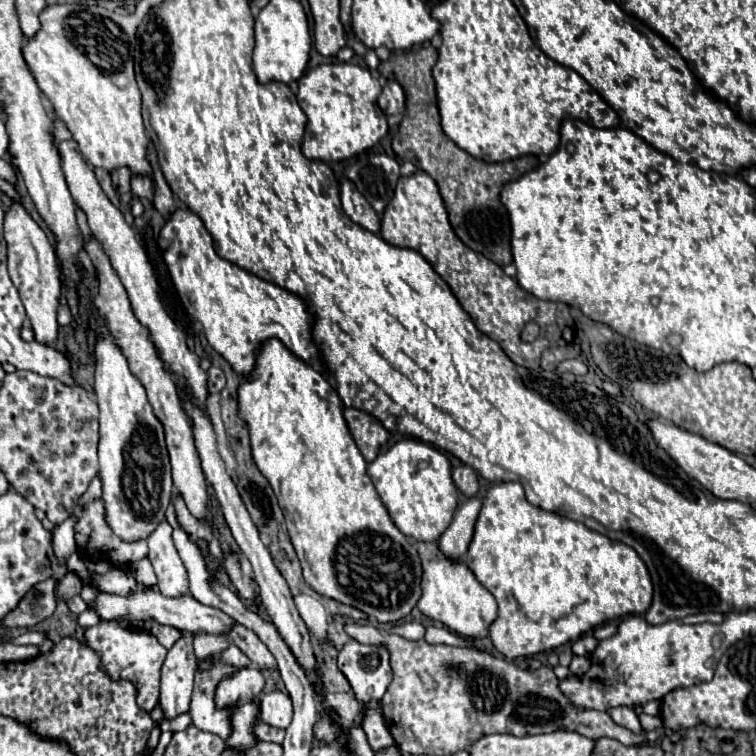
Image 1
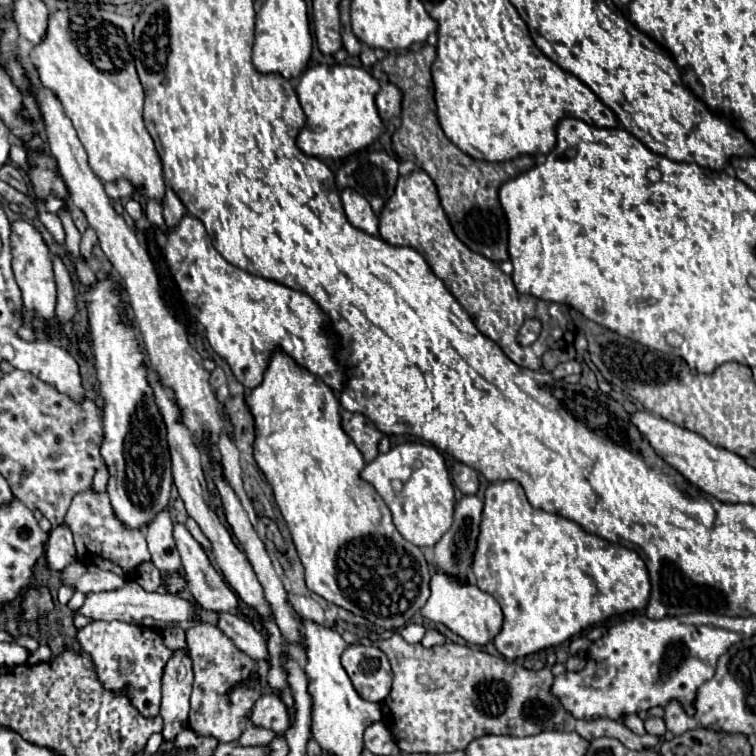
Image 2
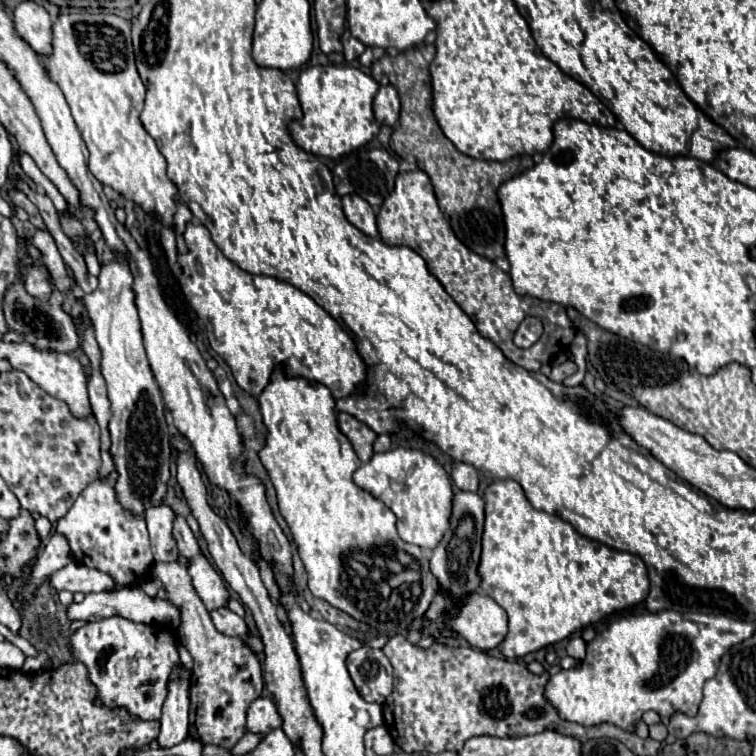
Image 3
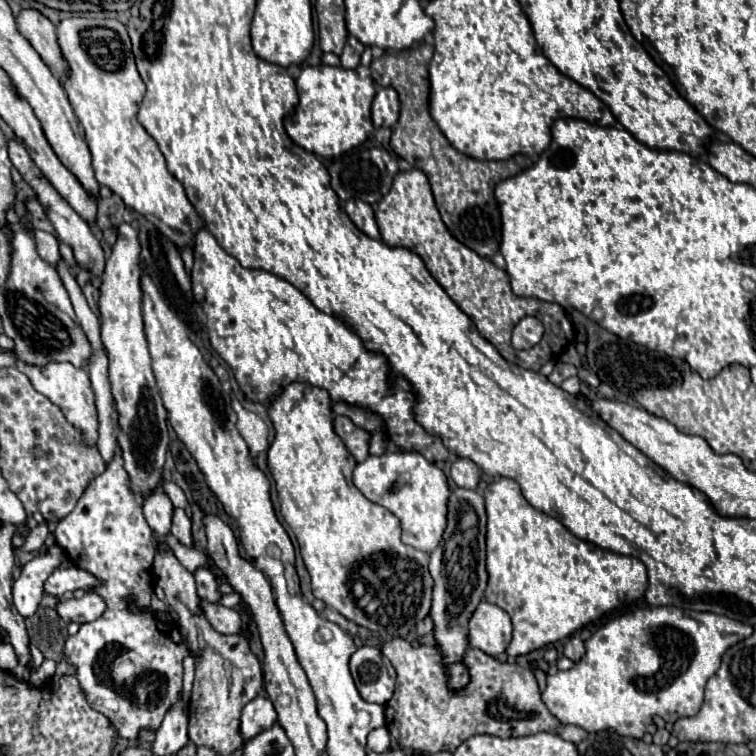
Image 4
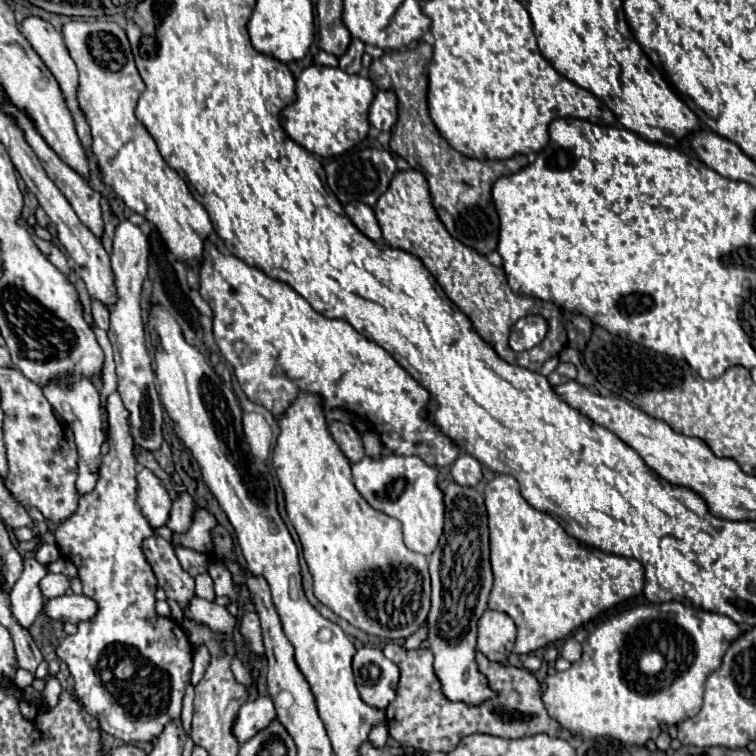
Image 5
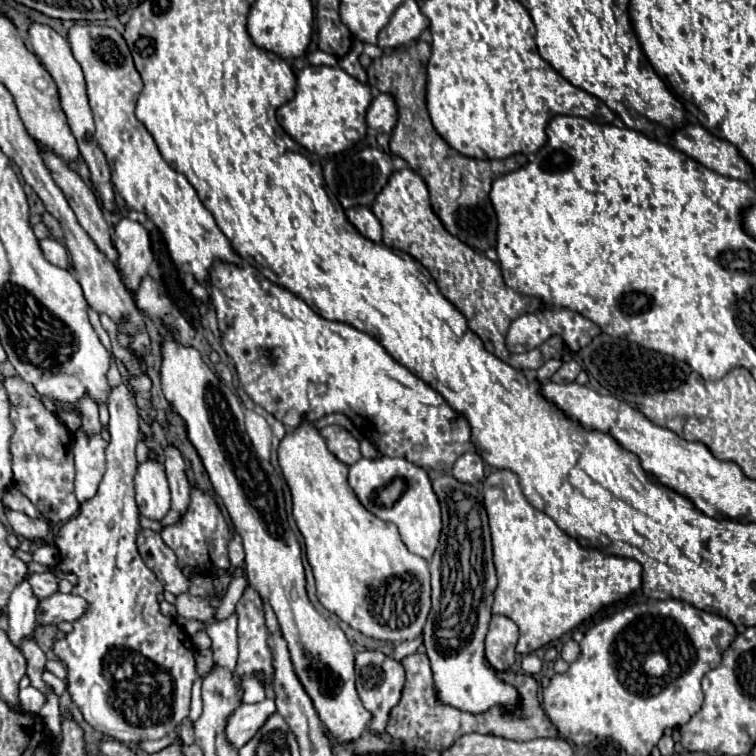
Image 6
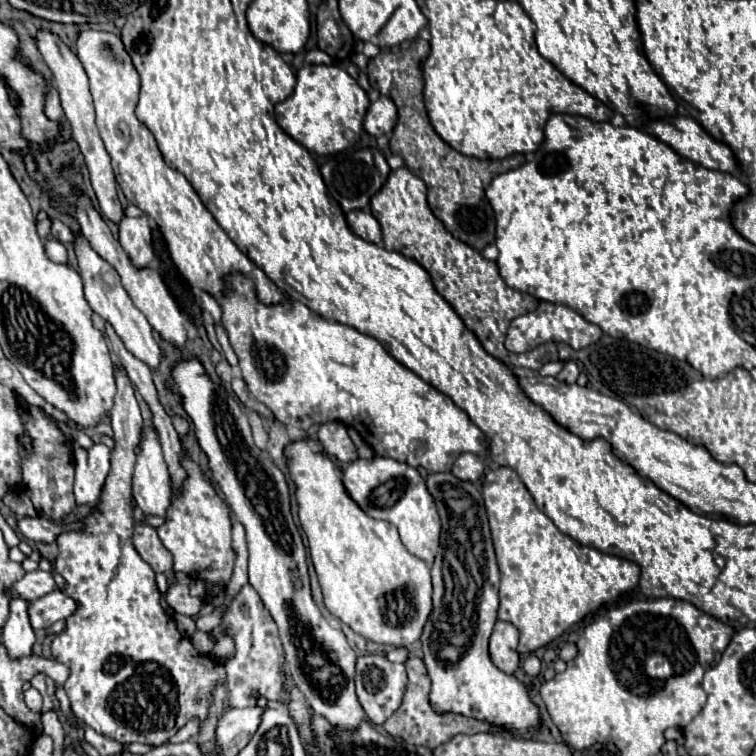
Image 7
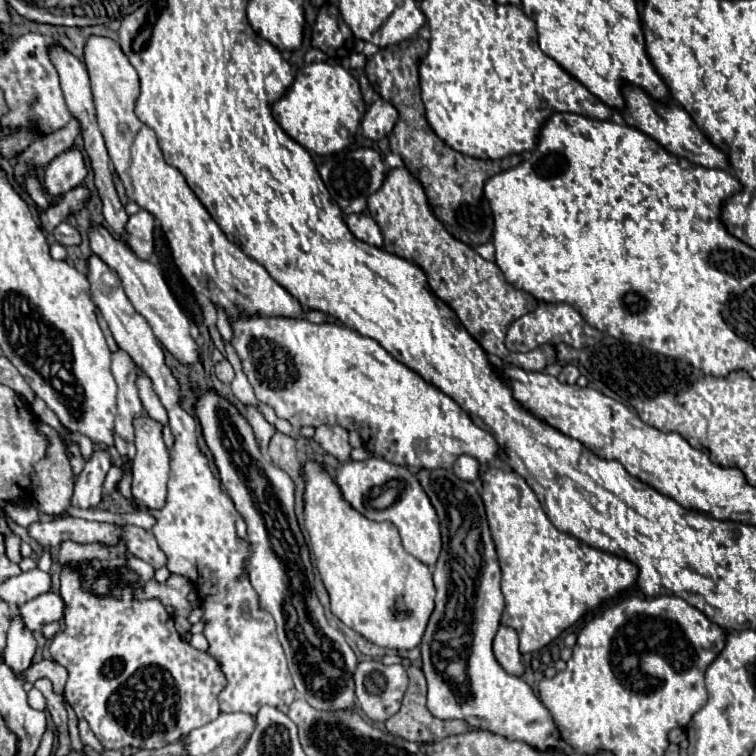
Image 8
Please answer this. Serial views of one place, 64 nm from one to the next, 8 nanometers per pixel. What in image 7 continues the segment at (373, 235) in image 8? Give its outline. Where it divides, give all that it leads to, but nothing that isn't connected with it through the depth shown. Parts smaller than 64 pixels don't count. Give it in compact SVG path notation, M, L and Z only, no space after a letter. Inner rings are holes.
M352 210L346 214L350 228L364 240L382 246L382 232L378 220L368 210Z

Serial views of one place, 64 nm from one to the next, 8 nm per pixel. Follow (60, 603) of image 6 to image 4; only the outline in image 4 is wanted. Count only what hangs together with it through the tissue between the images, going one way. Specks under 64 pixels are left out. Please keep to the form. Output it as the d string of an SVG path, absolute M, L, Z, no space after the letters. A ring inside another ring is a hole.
M88 592L84 598L72 598L72 600L60 600L60 604L56 606L56 612L62 616L62 620L66 622L92 622L96 618L100 618L106 610L106 602L102 600L102 596L98 596L96 592Z

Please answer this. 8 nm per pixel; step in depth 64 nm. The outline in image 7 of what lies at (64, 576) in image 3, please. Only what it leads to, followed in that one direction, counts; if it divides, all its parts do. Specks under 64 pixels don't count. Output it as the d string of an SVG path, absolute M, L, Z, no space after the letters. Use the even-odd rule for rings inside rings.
M28 572L22 580L18 580L12 586L12 596L24 596L24 600L38 600L46 594L50 594L56 588L56 582L50 572Z

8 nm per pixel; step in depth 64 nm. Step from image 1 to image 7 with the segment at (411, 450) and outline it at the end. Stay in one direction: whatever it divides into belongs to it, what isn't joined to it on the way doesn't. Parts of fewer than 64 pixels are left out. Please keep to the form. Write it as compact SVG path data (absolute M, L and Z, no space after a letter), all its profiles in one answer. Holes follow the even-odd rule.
M374 456L370 460L358 458L344 468L342 480L348 494L366 514L394 524L406 550L432 566L440 546L440 516L434 498L426 488L426 480L416 468L382 456Z

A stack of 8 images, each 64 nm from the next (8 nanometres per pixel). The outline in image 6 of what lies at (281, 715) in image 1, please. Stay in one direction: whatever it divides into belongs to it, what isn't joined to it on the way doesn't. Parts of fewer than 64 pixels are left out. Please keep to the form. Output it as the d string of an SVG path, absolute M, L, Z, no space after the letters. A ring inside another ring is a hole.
M266 698L258 704L240 704L236 712L230 716L228 726L226 726L226 736L230 744L236 750L242 748L274 712L276 712L276 706L272 698Z

